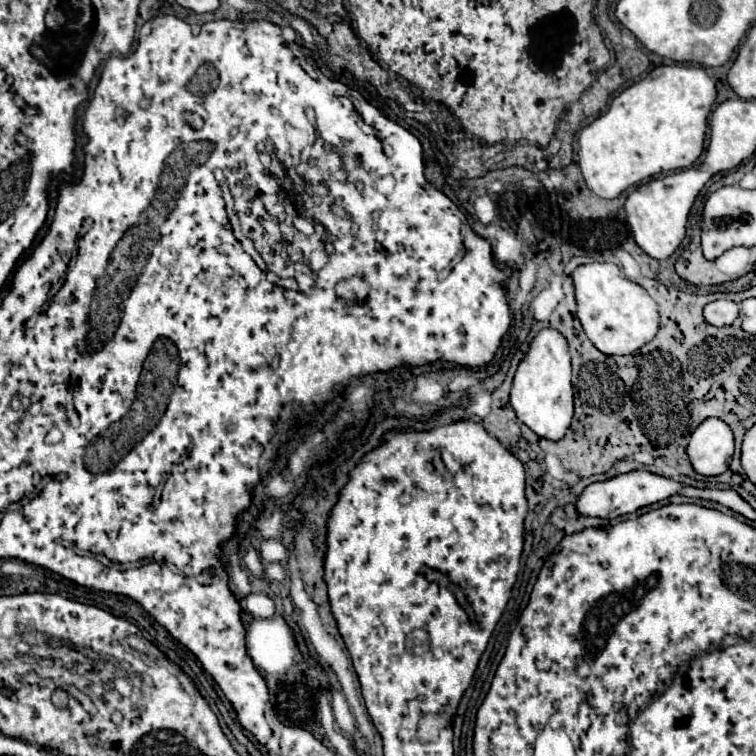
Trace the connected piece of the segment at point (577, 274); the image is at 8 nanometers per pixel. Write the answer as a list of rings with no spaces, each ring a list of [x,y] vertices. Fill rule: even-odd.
[[[614,263],[580,265],[574,273],[578,319],[586,337],[604,355],[632,355],[654,339],[658,331],[658,307],[644,287],[628,281]]]

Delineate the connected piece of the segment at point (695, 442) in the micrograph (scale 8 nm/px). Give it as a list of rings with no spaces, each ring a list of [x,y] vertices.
[[[706,419],[690,437],[688,457],[696,473],[720,475],[734,455],[734,437],[720,419]]]

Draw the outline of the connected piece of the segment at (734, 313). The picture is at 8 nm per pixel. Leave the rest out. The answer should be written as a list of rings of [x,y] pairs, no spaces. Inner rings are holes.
[[[712,301],[704,307],[704,319],[714,327],[732,325],[738,317],[738,307],[734,301]]]

